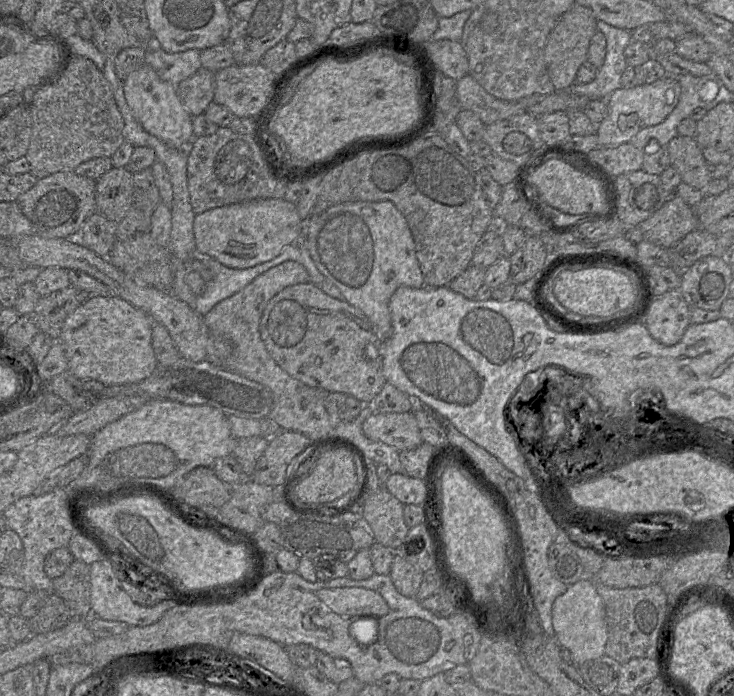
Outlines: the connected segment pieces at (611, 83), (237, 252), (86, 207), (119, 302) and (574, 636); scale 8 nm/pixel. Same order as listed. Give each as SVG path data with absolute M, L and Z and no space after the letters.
M603 21L597 22L597 29L606 38L605 61L592 82L587 84L575 82L568 90L590 99L606 100L613 92L622 87L622 74L628 66L625 49L633 38L630 31L616 28Z
M265 198L244 201L236 204L207 210L195 215L193 230L197 254L211 257L229 268L244 269L270 261L278 256L282 249L294 244L304 234L304 221L301 219L296 203L284 198Z
M74 171L57 172L38 179L16 202L34 227L34 234L43 238L77 239L77 233L85 220L97 212L96 181L80 176Z
M113 294L91 296L65 319L59 342L68 361L68 372L80 380L97 380L105 386L137 384L148 378L158 365L152 347L154 321L143 310Z
M584 576L569 585L566 592L559 595L552 605L552 624L559 646L571 652L574 665L580 665L605 653L608 639L606 609L602 597L596 590L593 577Z

